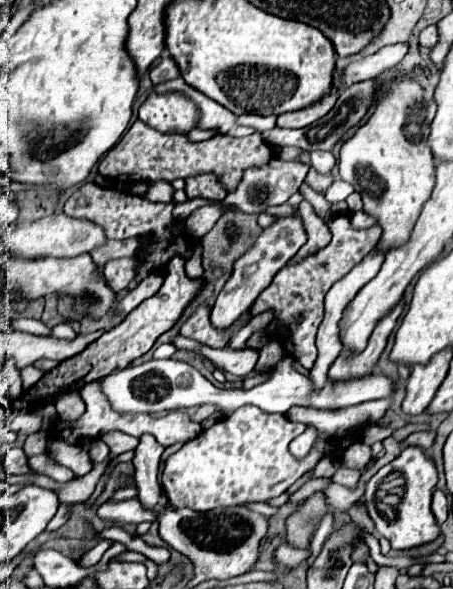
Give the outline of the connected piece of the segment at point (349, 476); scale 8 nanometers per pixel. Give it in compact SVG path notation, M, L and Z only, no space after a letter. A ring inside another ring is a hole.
M341 466L332 476L332 481L337 481L339 484L349 488L355 488L360 476L360 471Z

